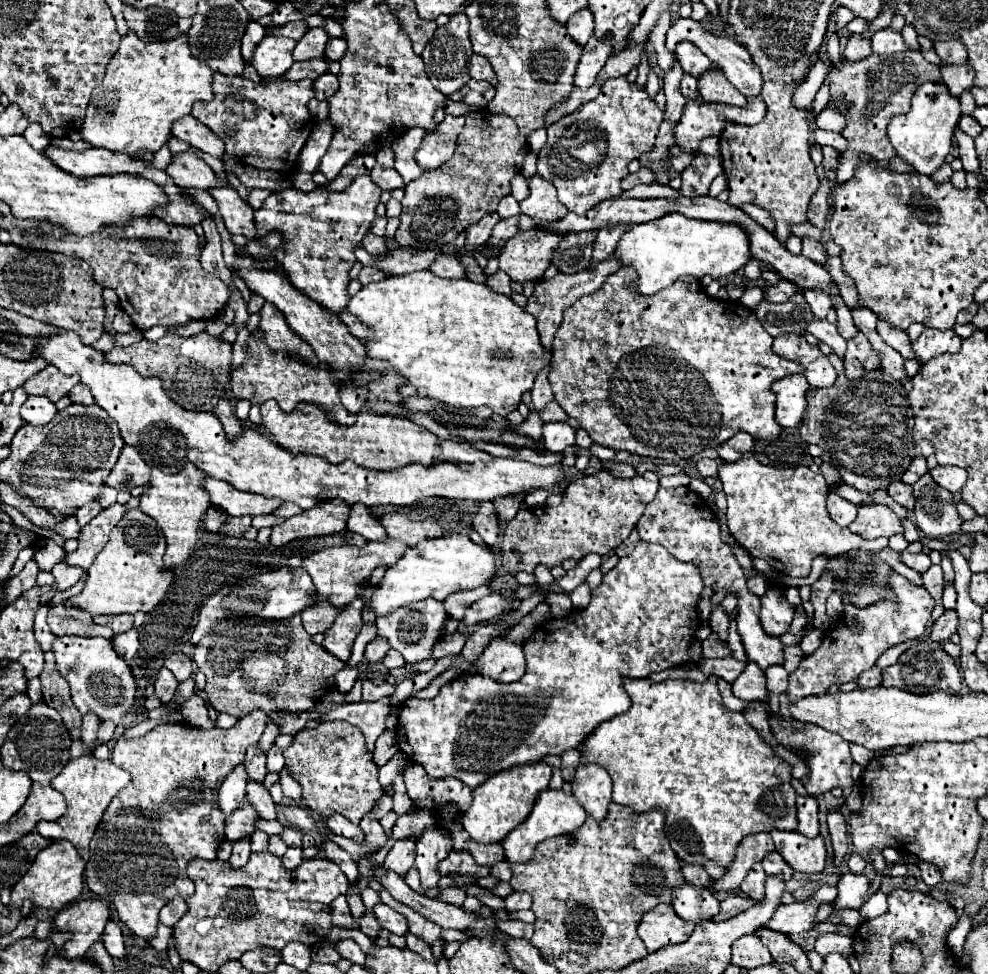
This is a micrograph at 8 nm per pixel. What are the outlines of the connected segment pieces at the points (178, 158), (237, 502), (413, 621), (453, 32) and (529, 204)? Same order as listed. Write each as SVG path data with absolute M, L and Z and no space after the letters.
M192 152L174 154L166 172L174 178L174 182L178 186L184 186L184 188L210 190L210 188L214 188L214 184L232 186L228 178L216 176L216 172L204 160L196 158L196 154L192 154Z
M210 476L204 478L204 488L210 494L212 504L216 508L226 510L230 516L272 514L282 504L282 500L276 500L276 498L264 498L260 494L240 492L234 486L230 486L222 480L214 480Z
M428 598L428 600L408 604L406 608L398 608L390 616L380 616L376 620L376 628L378 628L378 636L384 638L390 644L390 648L398 650L408 664L418 664L418 662L428 660L432 656L434 644L440 642L444 636L444 628L446 628L448 618L450 616L446 614L444 604L434 598Z
M454 14L450 16L450 22L442 28L438 28L428 42L428 46L422 52L424 64L426 64L426 74L434 88L438 88L442 94L454 94L462 86L468 84L470 80L470 58L472 58L472 44L470 44L470 34L468 34L468 16L466 14Z
M538 174L530 178L530 196L520 202L520 210L526 216L532 216L536 224L554 222L568 214L566 208L562 208L558 202L554 184L550 184L550 180L542 180Z

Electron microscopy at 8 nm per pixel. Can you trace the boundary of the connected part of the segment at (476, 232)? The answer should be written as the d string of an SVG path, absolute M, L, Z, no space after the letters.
M497 213L485 215L478 223L466 229L467 239L465 248L473 252L484 245L490 238L494 226L500 221Z

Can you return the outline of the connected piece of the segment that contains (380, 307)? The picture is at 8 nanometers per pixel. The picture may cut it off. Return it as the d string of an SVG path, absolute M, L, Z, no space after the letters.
M430 270L370 282L350 298L348 310L372 332L372 336L364 340L366 360L386 360L404 376L406 382L398 386L402 398L418 394L436 398L454 408L488 406L494 414L506 416L518 408L522 394L532 388L536 374L550 364L552 358L552 354L540 344L534 316L526 314L512 298L494 292L486 284L476 284L472 280L446 280L434 276Z

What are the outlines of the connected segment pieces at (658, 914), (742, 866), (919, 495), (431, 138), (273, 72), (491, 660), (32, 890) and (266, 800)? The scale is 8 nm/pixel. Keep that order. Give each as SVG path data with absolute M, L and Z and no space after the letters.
M658 904L652 912L648 912L642 918L638 926L638 936L646 944L648 952L656 952L662 946L680 944L688 940L692 930L694 930L694 924L678 918L672 906Z
M758 832L754 836L746 836L746 840L742 840L742 844L738 844L736 848L736 856L732 860L732 864L726 868L726 874L718 880L712 880L708 884L708 890L712 894L718 894L722 890L736 890L744 876L748 874L748 870L752 868L754 862L760 862L766 852L774 850L774 842L770 840L768 832Z
M930 472L914 484L914 518L918 528L928 538L946 538L960 530L962 518L956 512L952 494L938 486Z
M446 116L436 132L424 136L424 140L422 140L422 144L416 152L416 162L424 170L440 168L454 154L456 138L462 132L462 128L464 128L464 118L462 116L460 118Z
M266 34L260 40L258 48L254 48L254 56L250 60L250 66L254 66L254 70L262 78L268 78L268 76L278 78L292 66L294 46L296 46L294 40Z
M496 638L476 660L476 666L482 676L490 676L498 682L516 682L524 676L526 662L522 646L508 644L502 638Z
M58 840L56 844L50 844L48 848L40 850L34 864L30 866L30 870L26 872L26 876L22 876L22 880L12 888L12 900L10 906L12 908L22 908L24 900L30 900L34 906L38 908L54 908L60 910L64 904L74 902L84 886L84 860L78 856L76 848L66 842L66 840Z
M248 782L246 798L248 798L248 802L254 806L254 810L258 812L258 816L260 816L260 818L276 820L276 804L274 804L274 800L272 800L270 792L264 788L264 784Z

